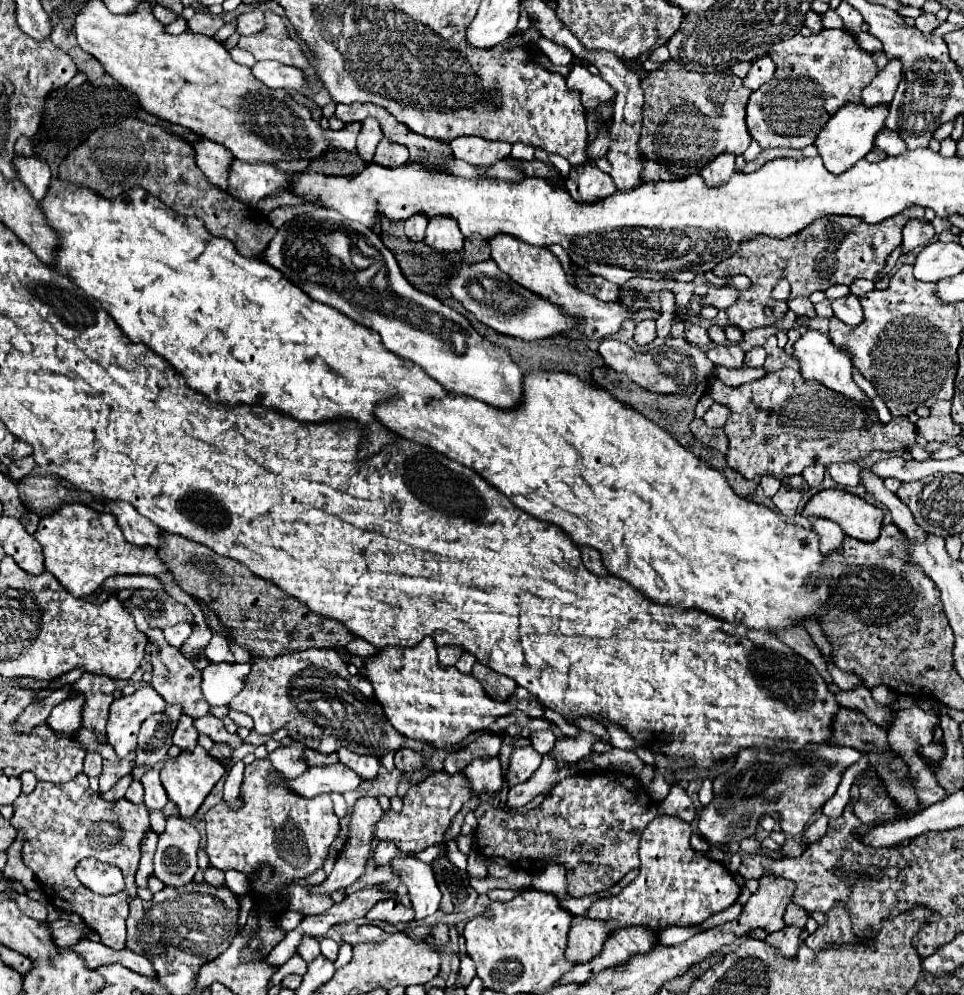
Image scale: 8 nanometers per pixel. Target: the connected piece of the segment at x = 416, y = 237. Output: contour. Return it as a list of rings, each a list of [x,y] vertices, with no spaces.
[[[412,215],[404,223],[404,235],[410,241],[422,241],[424,239],[424,233],[426,233],[426,225],[428,225],[428,219],[424,215]]]

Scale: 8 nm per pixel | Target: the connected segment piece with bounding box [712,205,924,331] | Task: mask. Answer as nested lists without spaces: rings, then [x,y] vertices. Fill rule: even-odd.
[[[914,205],[878,225],[868,225],[858,217],[832,215],[814,221],[802,233],[796,233],[790,239],[772,239],[766,235],[758,235],[746,241],[740,251],[736,251],[730,259],[712,269],[718,277],[746,275],[752,281],[750,289],[742,291],[738,301],[726,309],[728,317],[744,331],[776,325],[788,311],[788,303],[776,301],[770,295],[780,279],[790,281],[790,299],[810,297],[814,291],[826,291],[832,285],[852,285],[852,281],[856,279],[874,279],[878,271],[886,265],[886,257],[900,245],[902,227],[910,219],[924,219],[924,209]],[[764,307],[772,309],[772,317],[764,315]]]

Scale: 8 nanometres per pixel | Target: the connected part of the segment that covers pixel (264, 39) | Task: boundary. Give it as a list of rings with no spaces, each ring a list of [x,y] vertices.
[[[266,11],[264,15],[266,15],[266,29],[252,37],[242,37],[238,41],[238,47],[252,53],[256,61],[276,59],[280,63],[286,63],[298,69],[310,67],[310,61],[302,53],[300,45],[288,37],[282,17],[278,17],[272,11]]]

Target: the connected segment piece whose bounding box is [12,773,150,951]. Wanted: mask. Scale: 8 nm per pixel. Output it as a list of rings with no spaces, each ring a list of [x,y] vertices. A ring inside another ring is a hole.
[[[84,773],[76,775],[64,785],[38,783],[28,795],[20,795],[14,801],[12,825],[26,831],[26,843],[22,847],[22,861],[34,871],[38,883],[46,891],[50,903],[66,913],[78,913],[82,921],[100,935],[100,941],[110,949],[126,947],[126,919],[130,897],[136,897],[134,873],[138,871],[140,845],[150,831],[150,819],[144,805],[134,805],[126,799],[116,803],[104,801],[88,787]],[[96,857],[102,863],[110,863],[122,869],[126,889],[114,895],[94,895],[78,883],[74,867],[80,859]]]

